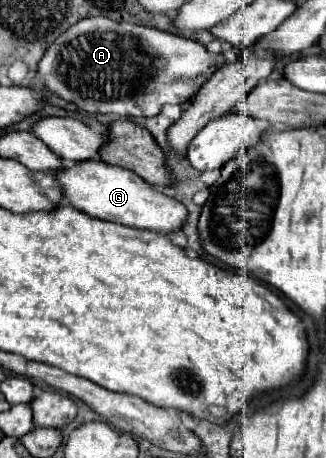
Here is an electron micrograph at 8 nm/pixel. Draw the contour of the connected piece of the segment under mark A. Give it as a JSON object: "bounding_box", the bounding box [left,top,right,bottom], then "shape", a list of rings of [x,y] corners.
{"bounding_box":[38,18,224,116],"shape":[[[84,18],[80,24],[68,28],[56,42],[46,50],[44,58],[38,66],[38,76],[44,80],[48,92],[80,106],[86,112],[100,112],[100,114],[116,114],[116,116],[158,116],[164,104],[178,104],[182,106],[192,96],[196,96],[196,88],[204,84],[212,74],[224,64],[224,54],[212,54],[196,40],[176,36],[158,28],[130,24],[130,22],[116,22],[108,18]]]}

